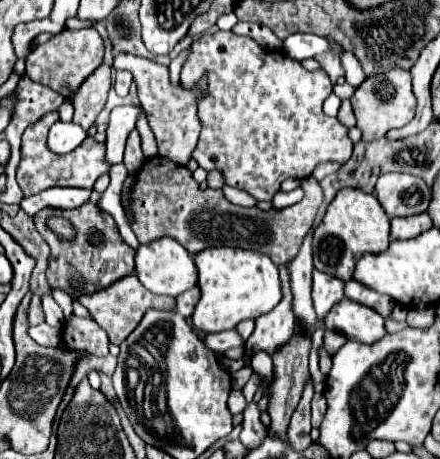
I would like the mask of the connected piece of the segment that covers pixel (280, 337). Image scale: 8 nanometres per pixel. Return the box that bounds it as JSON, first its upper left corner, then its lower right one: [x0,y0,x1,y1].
[246,265,294,355]

